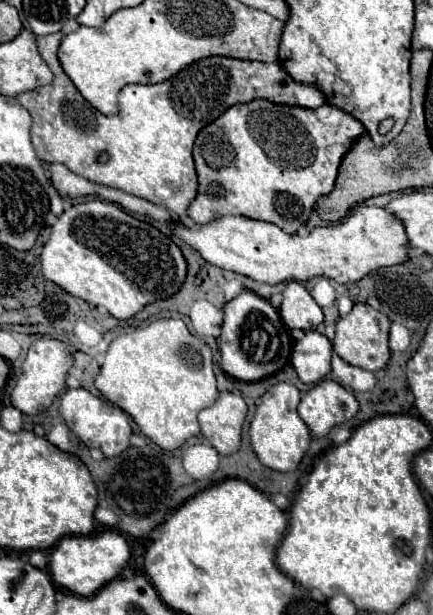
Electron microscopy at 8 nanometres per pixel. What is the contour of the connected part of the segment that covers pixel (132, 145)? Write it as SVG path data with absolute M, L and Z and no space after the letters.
M60 33L36 37L38 53L54 73L54 81L16 97L34 119L32 145L38 159L46 163L64 163L70 171L92 183L102 183L148 199L172 215L178 215L182 221L188 219L186 209L198 191L192 145L198 131L204 127L204 115L208 125L228 107L248 103L256 97L308 109L316 109L324 103L324 95L316 85L296 83L280 63L206 57L184 67L168 81L153 85L127 85L118 94L122 96L119 112L108 117L94 109L62 71L56 57L60 37Z

